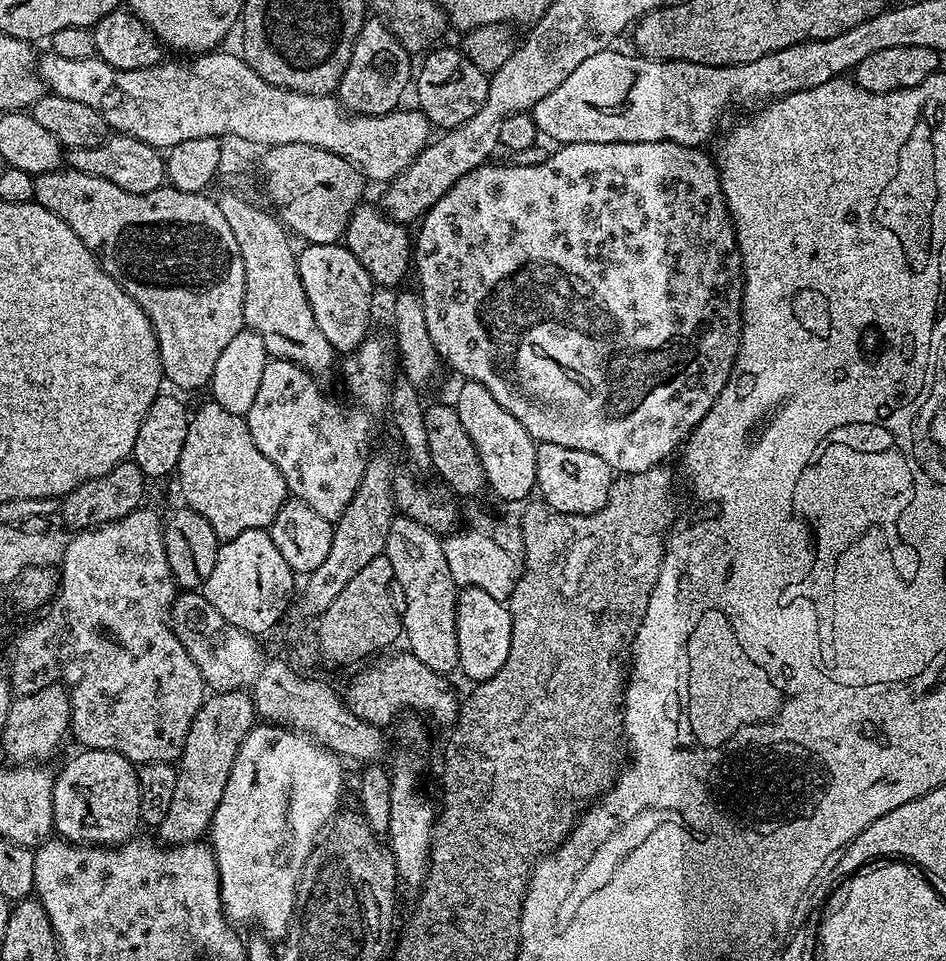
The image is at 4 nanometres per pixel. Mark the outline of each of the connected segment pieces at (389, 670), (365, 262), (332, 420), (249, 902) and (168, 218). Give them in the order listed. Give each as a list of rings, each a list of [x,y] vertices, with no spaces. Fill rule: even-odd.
[[[401,650],[397,656],[388,656],[385,660],[373,659],[369,668],[364,668],[348,684],[346,703],[348,709],[358,718],[387,729],[388,723],[399,714],[403,708],[421,708],[429,712],[440,724],[455,725],[460,714],[461,701],[456,700],[452,688],[447,684],[441,673],[430,670],[418,658],[407,650]]]
[[[361,202],[361,204],[359,204],[357,208],[355,208],[355,210],[350,214],[350,220],[348,222],[348,225],[346,226],[346,230],[344,231],[342,240],[346,247],[350,250],[350,254],[354,254],[354,258],[358,258],[358,262],[362,262],[362,266],[366,270],[366,274],[370,274],[370,278],[372,279],[373,285],[380,287],[381,284],[381,286],[384,288],[392,288],[395,286],[395,284],[402,283],[403,280],[407,278],[408,272],[410,276],[410,269],[413,267],[414,264],[414,240],[413,237],[410,235],[410,232],[408,236],[407,230],[404,229],[407,227],[405,227],[403,223],[393,220],[391,216],[381,211],[381,209],[377,207],[377,205],[376,209],[374,205],[368,203],[369,202]]]
[[[376,334],[369,335],[363,340],[360,347],[347,353],[342,360],[342,368],[348,372],[356,372],[356,400],[360,403],[360,409],[348,410],[339,408],[326,393],[315,376],[311,376],[306,370],[302,370],[294,362],[289,360],[269,359],[265,370],[262,372],[262,382],[259,383],[258,394],[255,395],[254,404],[246,415],[250,438],[254,438],[254,446],[278,466],[282,478],[286,482],[289,493],[295,499],[306,502],[310,510],[318,510],[322,518],[337,521],[350,505],[362,482],[364,468],[370,457],[368,443],[372,440],[372,430],[376,426],[376,420],[372,412],[380,412],[389,407],[392,394],[392,381],[397,375],[398,368],[395,363],[388,364],[388,344],[382,337]]]
[[[271,722],[257,723],[248,731],[234,758],[222,802],[218,802],[210,829],[210,847],[220,875],[220,897],[229,921],[237,925],[257,924],[261,928],[257,929],[268,938],[284,936],[291,924],[293,927],[296,887],[304,863],[317,851],[316,839],[320,831],[327,824],[329,827],[341,811],[344,768],[340,763],[342,760],[337,753],[305,736],[303,732],[282,728]]]
[[[67,166],[35,177],[34,201],[69,224],[86,247],[98,254],[104,272],[117,280],[126,294],[142,306],[156,335],[165,381],[181,388],[176,389],[181,393],[192,392],[195,388],[207,389],[222,350],[245,329],[242,306],[246,274],[243,273],[238,238],[234,238],[230,222],[226,222],[224,208],[216,205],[208,194],[183,192],[171,186],[150,194],[130,194],[122,190],[122,186],[114,186],[114,182],[106,182],[106,178],[82,174],[82,170]]]

